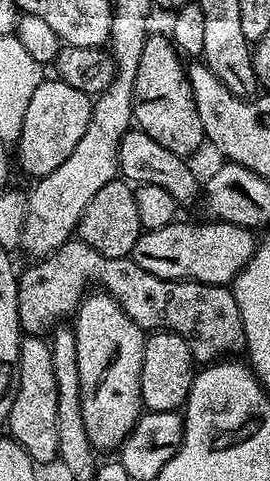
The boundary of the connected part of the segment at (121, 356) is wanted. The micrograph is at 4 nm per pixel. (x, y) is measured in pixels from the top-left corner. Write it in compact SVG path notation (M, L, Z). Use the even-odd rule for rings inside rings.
M106 293L88 294L80 303L78 311L73 316L73 326L75 336L77 337L77 373L81 373L81 414L85 421L85 433L89 435L89 441L95 446L96 452L103 451L114 452L116 449L123 446L123 442L127 440L127 434L135 428L135 422L139 416L144 414L145 408L143 398L141 397L141 365L145 357L145 332L142 327L138 327L135 322L129 317L129 313L125 313L125 309L117 302L114 297Z

